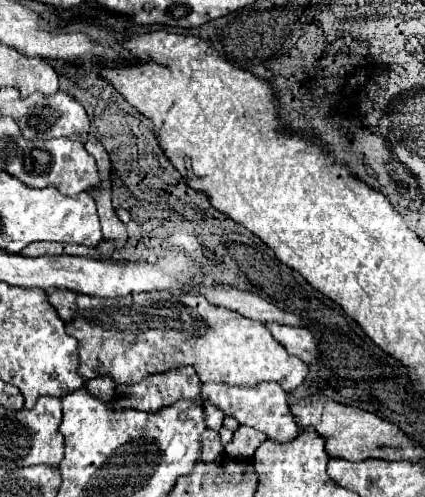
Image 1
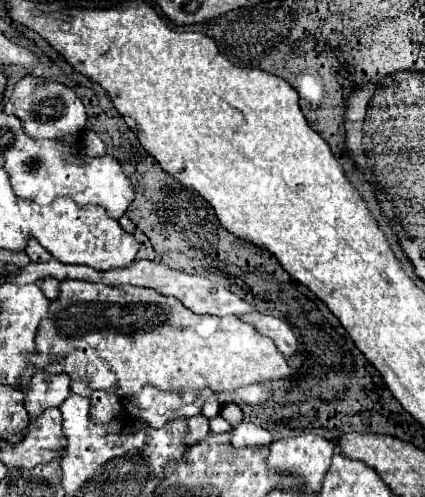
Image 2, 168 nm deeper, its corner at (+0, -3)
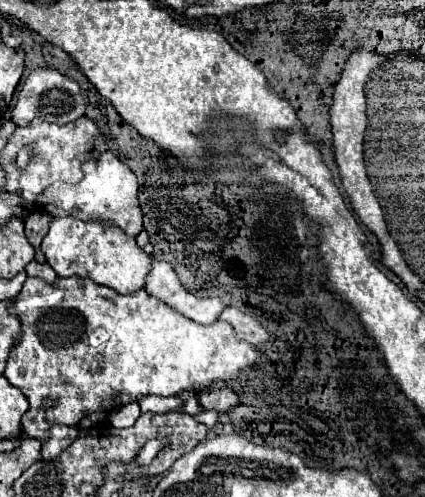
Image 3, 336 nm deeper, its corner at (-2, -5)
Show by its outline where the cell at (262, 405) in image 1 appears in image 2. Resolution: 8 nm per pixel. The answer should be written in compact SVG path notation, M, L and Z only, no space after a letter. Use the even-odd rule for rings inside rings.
M252 384L252 386L244 386L238 388L236 392L224 392L220 394L220 404L262 404L268 398L268 390L260 384Z

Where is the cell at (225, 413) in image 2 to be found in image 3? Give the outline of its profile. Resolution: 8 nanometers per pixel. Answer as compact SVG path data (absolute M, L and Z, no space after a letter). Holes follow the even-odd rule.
M216 382L210 390L204 390L200 392L200 404L206 408L206 410L218 410L218 412L228 412L230 408L238 406L238 396L236 392L226 386L224 382Z

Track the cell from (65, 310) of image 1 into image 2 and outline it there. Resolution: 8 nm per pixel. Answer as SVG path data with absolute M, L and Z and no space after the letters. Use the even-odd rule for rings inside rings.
M42 278L42 280L38 280L36 284L38 284L38 288L42 290L42 294L44 294L48 300L56 300L56 296L58 296L58 286L60 286L58 280L54 280L54 278Z

